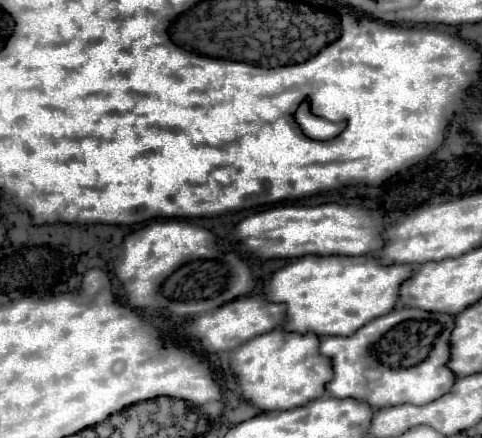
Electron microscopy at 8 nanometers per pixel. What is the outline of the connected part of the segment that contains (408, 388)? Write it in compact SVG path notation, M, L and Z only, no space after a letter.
M399 307L383 317L369 321L359 331L355 331L353 337L321 337L319 353L329 359L333 369L333 379L325 383L325 391L337 399L347 399L347 397L357 399L361 403L371 405L373 409L393 407L401 403L417 403L417 405L431 403L433 399L445 395L445 391L449 391L455 381L455 375L445 365L449 359L447 341L451 329L453 329L453 315Z

